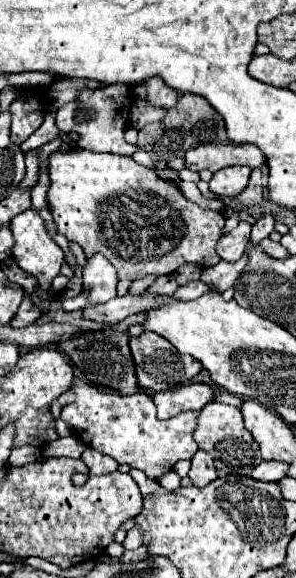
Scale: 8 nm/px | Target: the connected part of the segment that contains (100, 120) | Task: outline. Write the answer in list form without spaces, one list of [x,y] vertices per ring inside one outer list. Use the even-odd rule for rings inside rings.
[[[105,85],[103,89],[95,89],[89,91],[85,89],[79,99],[75,103],[67,103],[65,107],[61,107],[61,111],[57,111],[55,123],[59,127],[59,131],[63,133],[79,133],[78,146],[85,150],[95,153],[115,153],[115,155],[123,155],[123,157],[131,157],[137,151],[137,145],[131,145],[123,139],[123,131],[125,131],[125,123],[127,123],[127,105],[131,109],[133,103],[133,89],[127,85]]]

